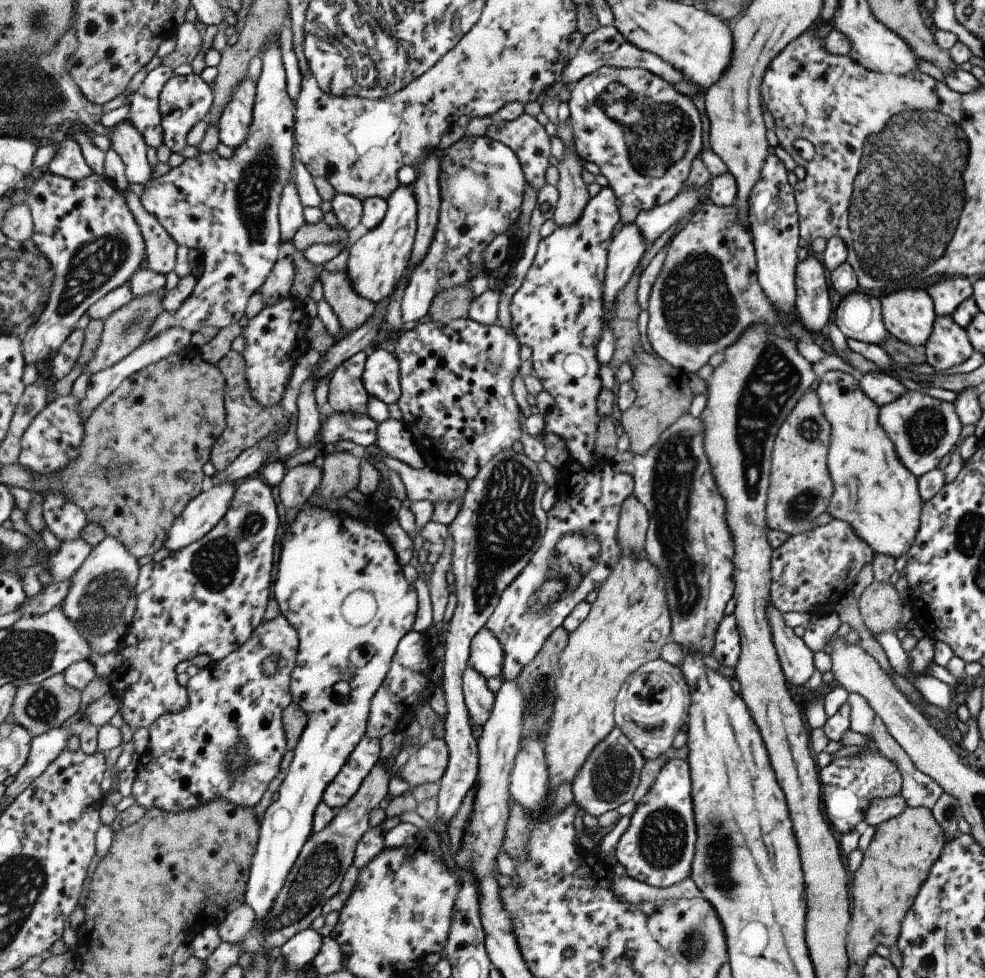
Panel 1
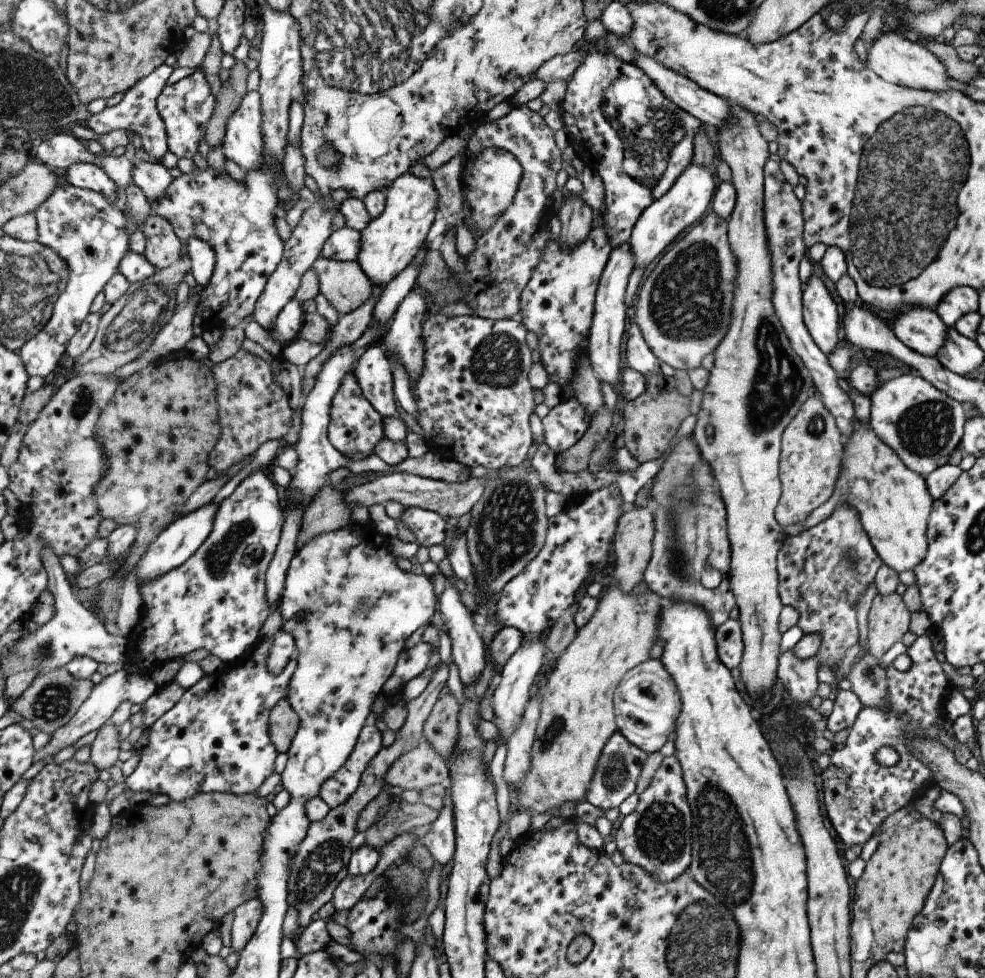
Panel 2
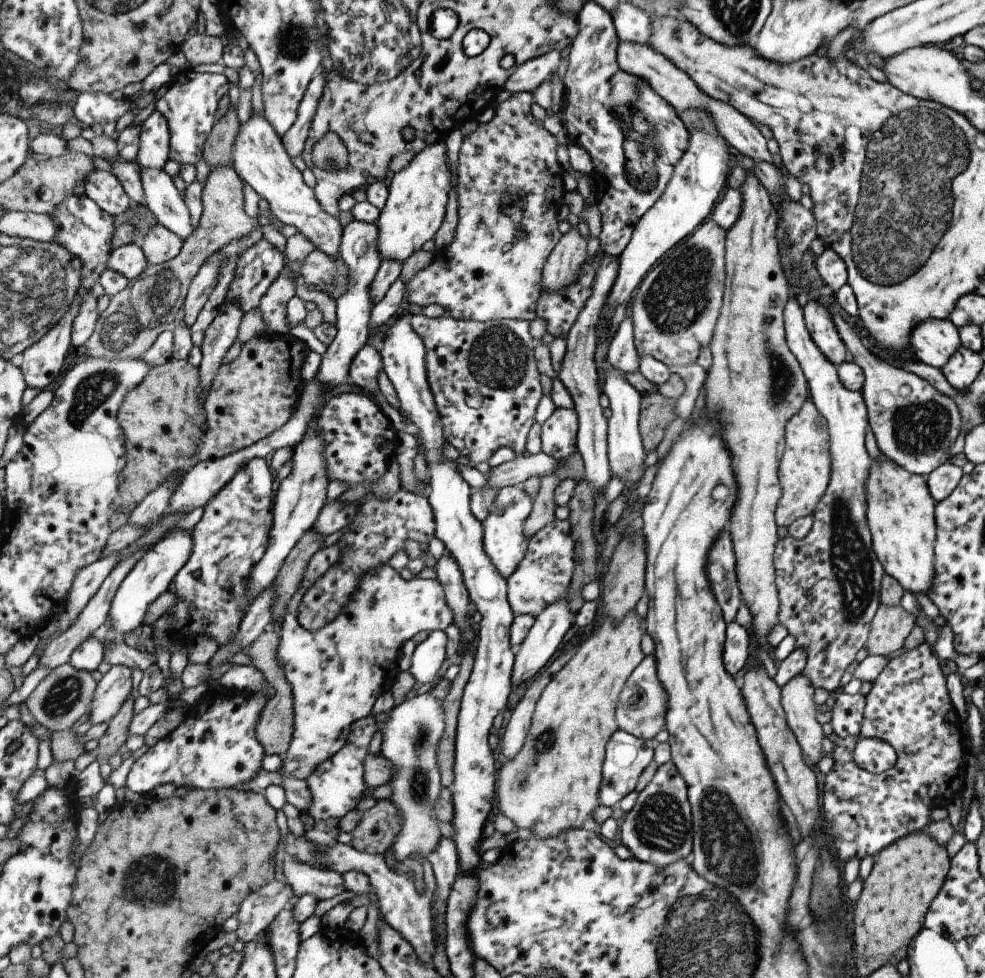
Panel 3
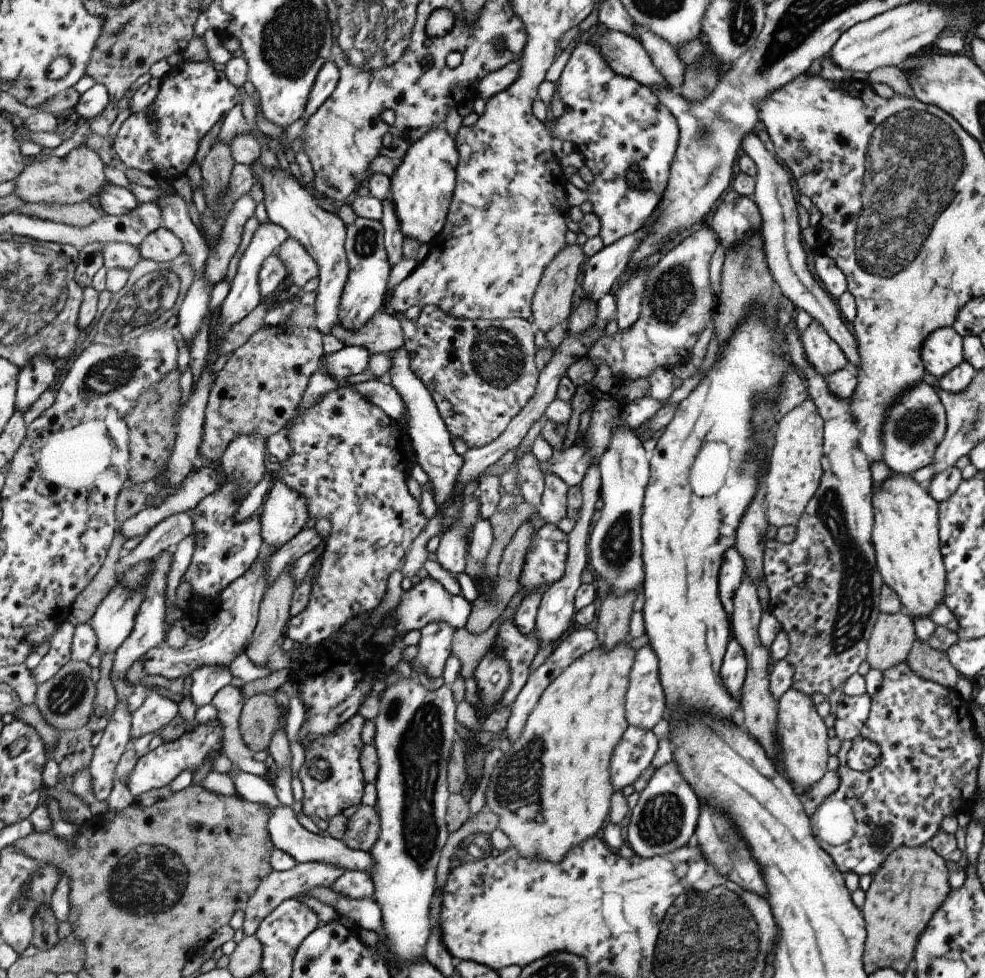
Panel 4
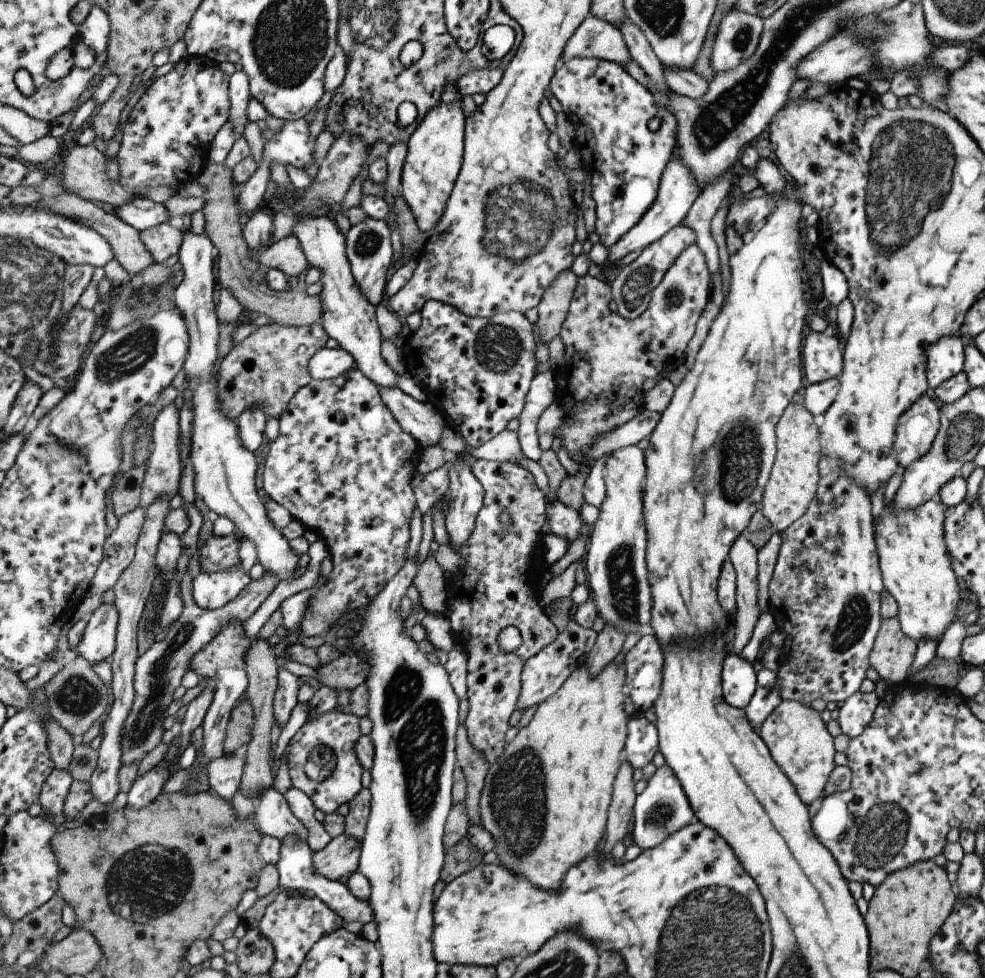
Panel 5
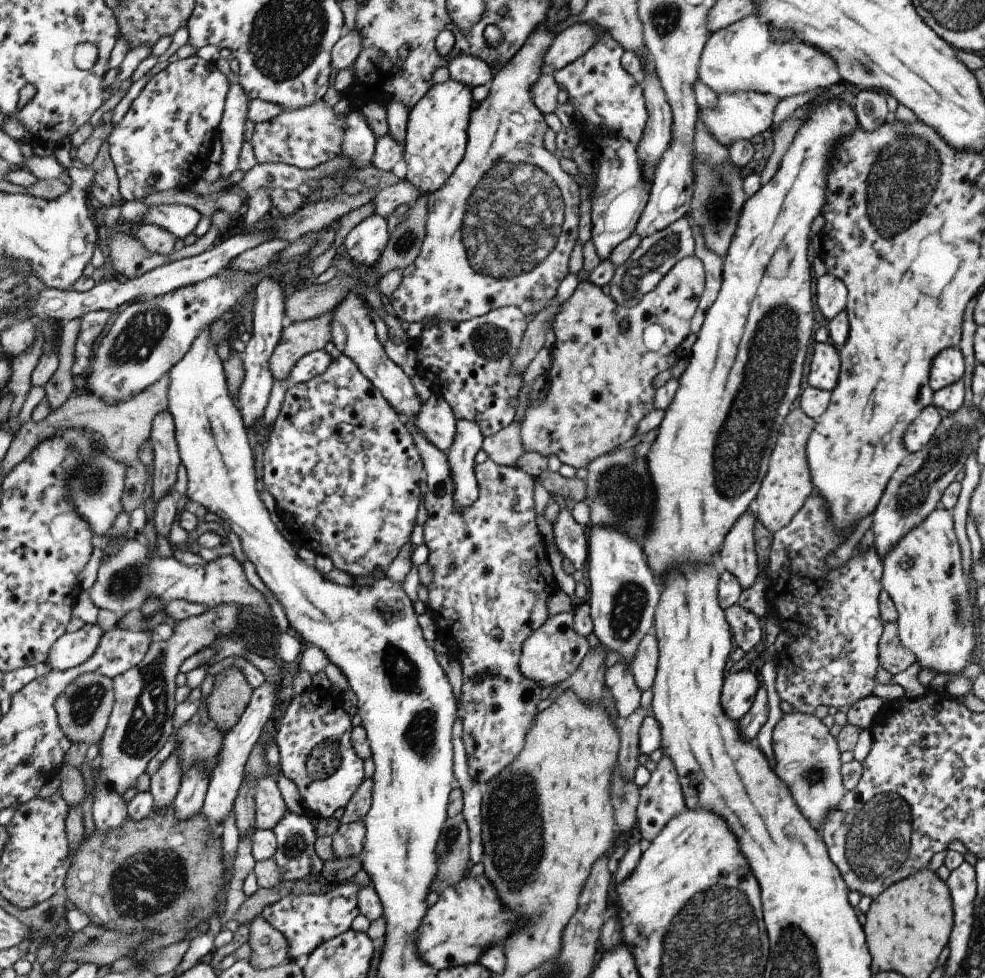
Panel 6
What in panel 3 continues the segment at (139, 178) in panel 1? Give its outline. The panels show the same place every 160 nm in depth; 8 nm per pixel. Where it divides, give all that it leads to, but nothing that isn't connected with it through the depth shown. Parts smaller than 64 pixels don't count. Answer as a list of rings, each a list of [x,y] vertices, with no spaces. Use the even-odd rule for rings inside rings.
[[[143,168],[142,183],[145,204],[162,225],[175,231],[180,237],[191,236],[191,214],[182,192],[175,186],[172,176],[165,169]]]

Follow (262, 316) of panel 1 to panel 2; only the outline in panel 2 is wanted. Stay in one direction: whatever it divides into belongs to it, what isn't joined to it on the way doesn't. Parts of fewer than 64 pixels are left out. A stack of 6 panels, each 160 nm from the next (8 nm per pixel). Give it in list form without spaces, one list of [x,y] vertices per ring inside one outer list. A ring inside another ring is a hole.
[[[297,299],[291,300],[279,313],[276,325],[267,331],[271,338],[277,341],[282,349],[287,348],[291,342],[300,336],[303,323],[305,322],[305,310]]]

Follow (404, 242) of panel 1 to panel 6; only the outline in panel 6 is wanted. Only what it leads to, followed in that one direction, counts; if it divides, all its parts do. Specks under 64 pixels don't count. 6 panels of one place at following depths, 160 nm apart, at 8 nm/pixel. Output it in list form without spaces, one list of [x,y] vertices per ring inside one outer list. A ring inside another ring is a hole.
[[[450,77],[447,82],[432,87],[410,112],[404,144],[404,160],[407,164],[405,180],[416,186],[420,194],[427,198],[446,185],[466,156],[471,111],[475,105],[471,89]]]

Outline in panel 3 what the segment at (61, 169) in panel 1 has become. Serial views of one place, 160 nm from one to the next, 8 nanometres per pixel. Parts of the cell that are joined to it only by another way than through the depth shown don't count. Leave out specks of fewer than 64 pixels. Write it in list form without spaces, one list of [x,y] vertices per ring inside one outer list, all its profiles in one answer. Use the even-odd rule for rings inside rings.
[[[95,169],[84,180],[85,194],[89,195],[103,210],[114,217],[124,215],[133,208],[131,198],[121,181],[111,172]]]

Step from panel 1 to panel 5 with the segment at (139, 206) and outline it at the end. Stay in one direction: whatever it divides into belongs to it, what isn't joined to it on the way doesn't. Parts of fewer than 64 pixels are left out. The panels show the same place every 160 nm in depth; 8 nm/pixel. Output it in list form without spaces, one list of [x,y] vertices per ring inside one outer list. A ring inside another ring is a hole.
[[[163,223],[140,233],[147,250],[153,255],[154,262],[165,263],[171,256],[180,253],[185,232],[169,223]]]

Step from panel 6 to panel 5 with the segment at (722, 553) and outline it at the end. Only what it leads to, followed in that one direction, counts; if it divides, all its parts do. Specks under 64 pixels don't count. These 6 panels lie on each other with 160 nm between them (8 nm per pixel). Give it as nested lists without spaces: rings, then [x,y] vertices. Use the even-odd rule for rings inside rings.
[[[739,536],[731,545],[727,556],[736,574],[735,614],[731,619],[734,632],[731,651],[735,654],[739,654],[749,642],[754,624],[760,615],[757,600],[756,552],[756,548],[748,540]]]

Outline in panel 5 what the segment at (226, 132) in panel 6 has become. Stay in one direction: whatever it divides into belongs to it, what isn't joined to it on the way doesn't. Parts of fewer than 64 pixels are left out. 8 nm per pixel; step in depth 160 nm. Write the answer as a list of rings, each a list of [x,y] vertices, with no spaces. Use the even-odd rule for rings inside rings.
[[[241,69],[235,71],[230,76],[230,97],[232,102],[232,115],[230,120],[234,124],[237,136],[243,134],[245,126],[249,124],[248,106],[253,98],[250,89],[250,78],[247,73]]]

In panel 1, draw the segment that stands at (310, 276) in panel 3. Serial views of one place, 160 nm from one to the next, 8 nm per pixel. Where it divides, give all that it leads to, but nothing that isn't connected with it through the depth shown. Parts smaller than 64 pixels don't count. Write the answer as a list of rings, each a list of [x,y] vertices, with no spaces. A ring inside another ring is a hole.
[[[324,271],[321,280],[324,284],[324,298],[333,307],[347,335],[361,328],[376,313],[378,304],[367,300],[355,290],[347,271]]]

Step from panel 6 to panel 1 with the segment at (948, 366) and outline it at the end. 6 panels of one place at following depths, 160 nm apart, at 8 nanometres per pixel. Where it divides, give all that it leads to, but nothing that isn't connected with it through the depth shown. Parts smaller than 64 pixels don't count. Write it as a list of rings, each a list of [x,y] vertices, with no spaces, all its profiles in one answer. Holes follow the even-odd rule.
[[[907,287],[878,298],[880,319],[888,334],[918,349],[923,348],[936,317],[925,288]]]

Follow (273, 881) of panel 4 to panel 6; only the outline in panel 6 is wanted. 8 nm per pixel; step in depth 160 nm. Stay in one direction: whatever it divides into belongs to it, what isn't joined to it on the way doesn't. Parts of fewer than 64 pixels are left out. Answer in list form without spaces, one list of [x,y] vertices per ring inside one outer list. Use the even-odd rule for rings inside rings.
[[[363,821],[356,823],[342,823],[338,831],[332,836],[334,840],[334,853],[337,858],[337,865],[341,860],[349,856],[359,856],[364,849],[366,839],[366,826]]]

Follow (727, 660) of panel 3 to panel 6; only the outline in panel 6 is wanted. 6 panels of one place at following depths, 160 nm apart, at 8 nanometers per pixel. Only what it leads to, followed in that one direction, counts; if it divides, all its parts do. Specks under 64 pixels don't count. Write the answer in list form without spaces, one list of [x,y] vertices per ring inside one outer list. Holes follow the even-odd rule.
[[[749,669],[726,672],[720,690],[720,705],[727,718],[737,721],[751,706],[759,684]]]

